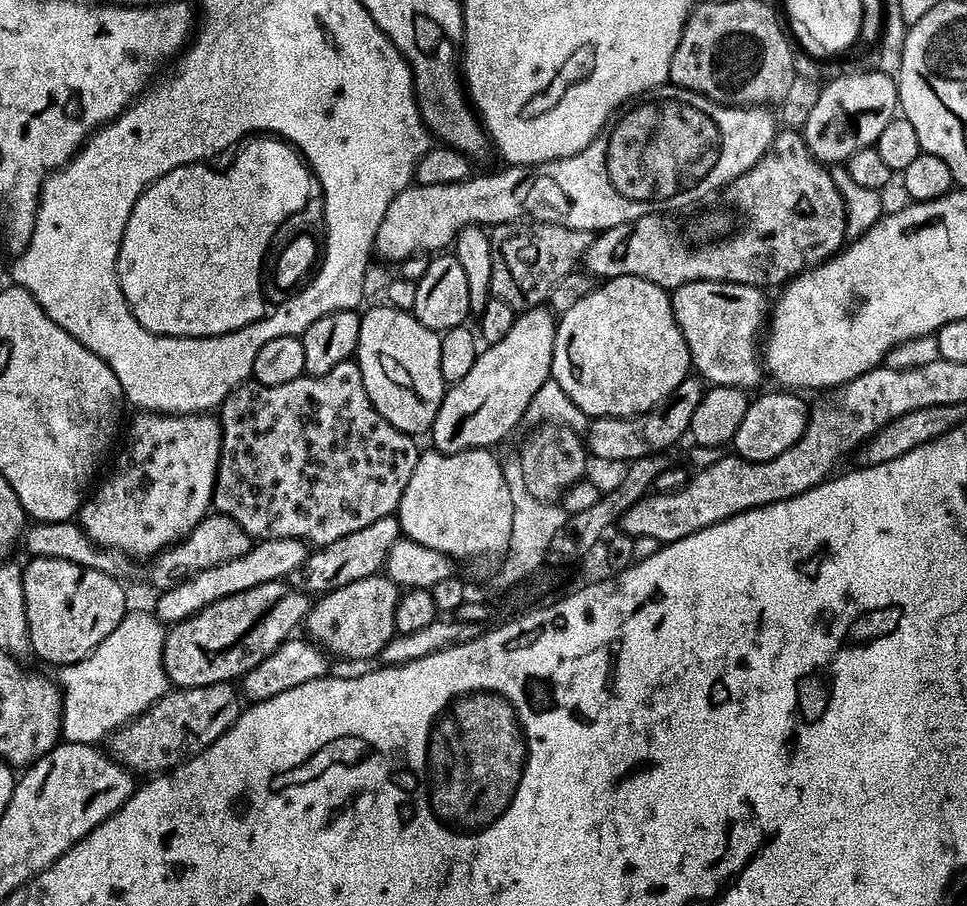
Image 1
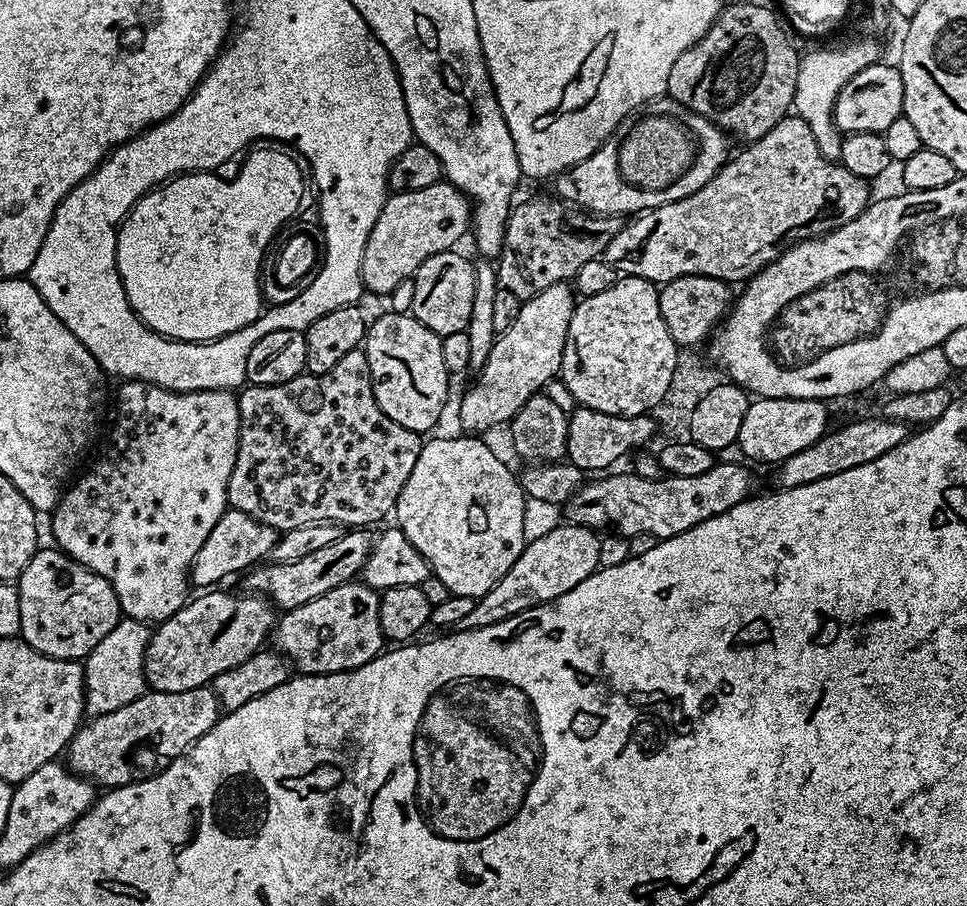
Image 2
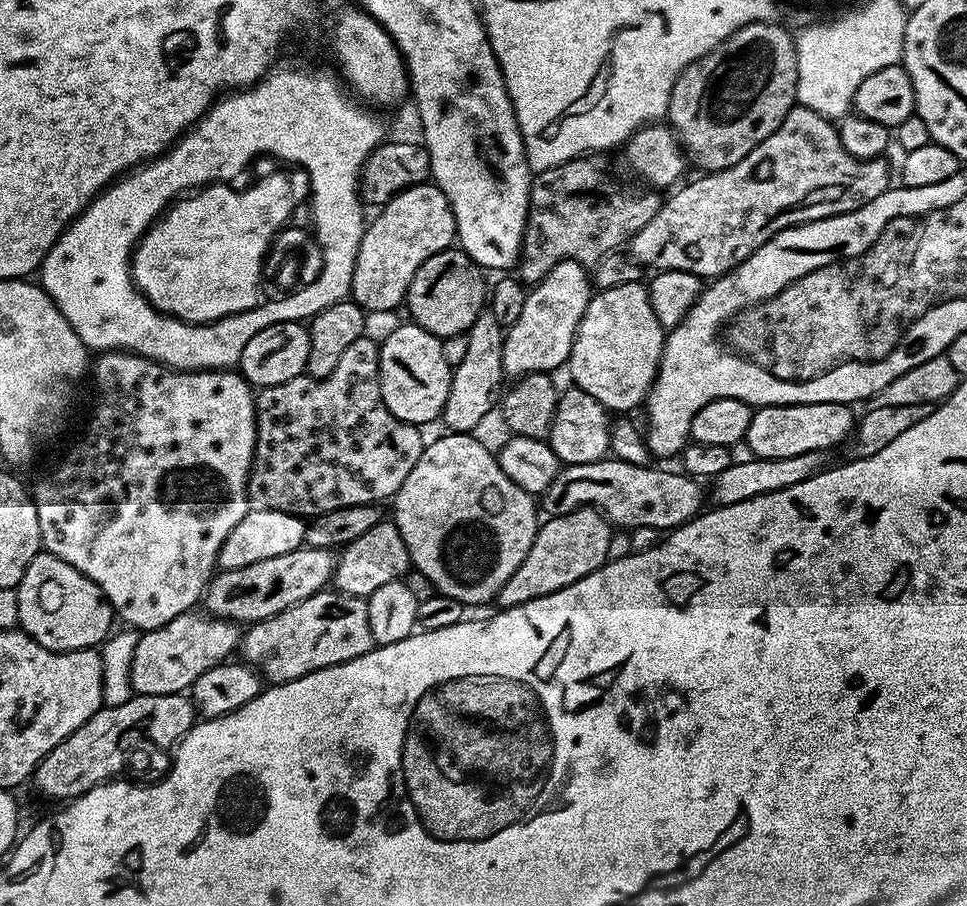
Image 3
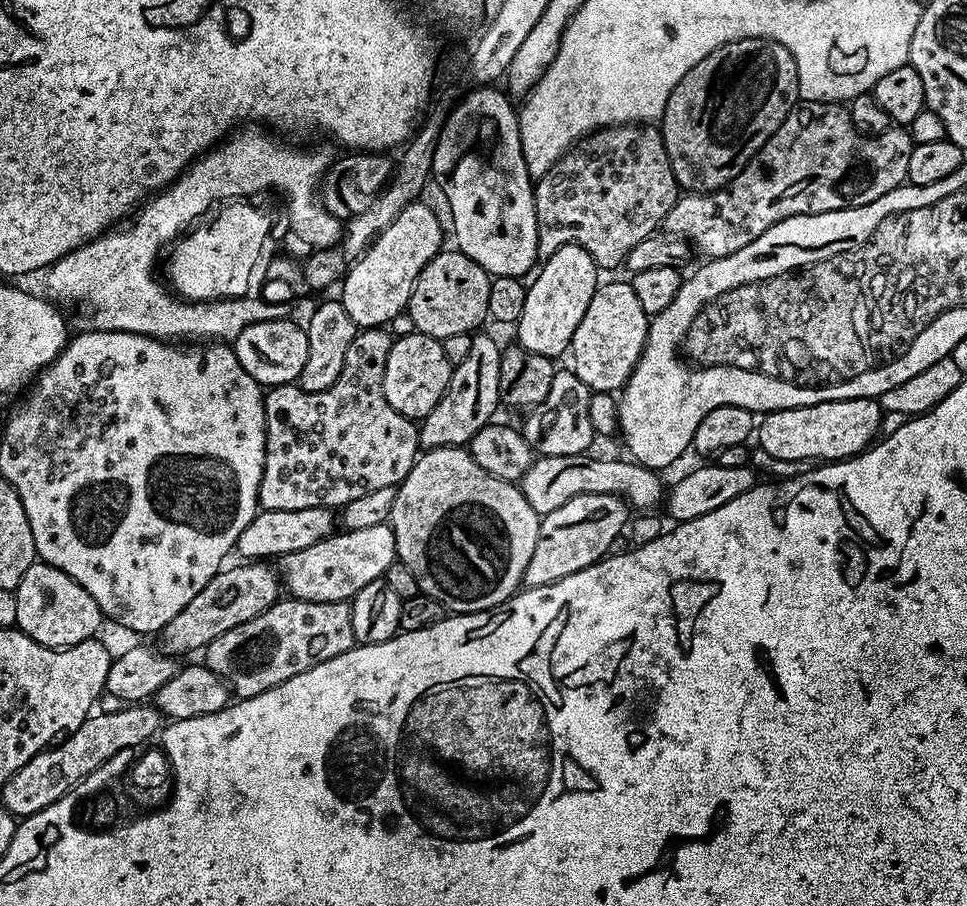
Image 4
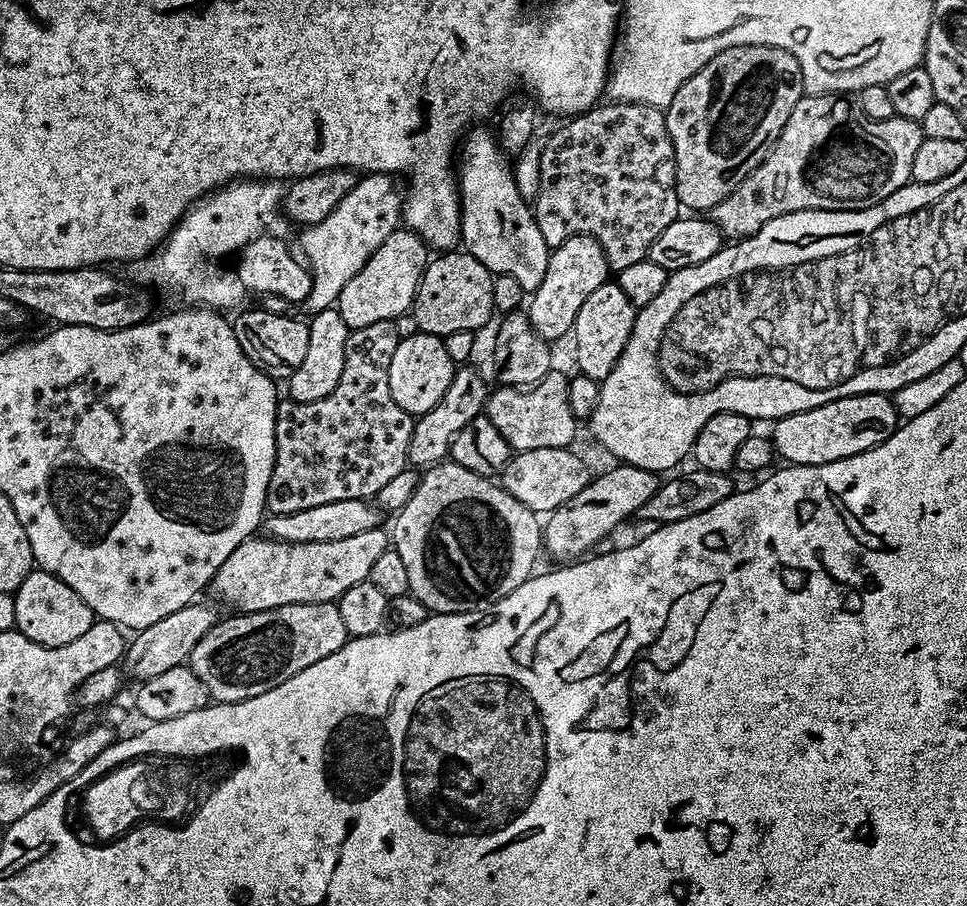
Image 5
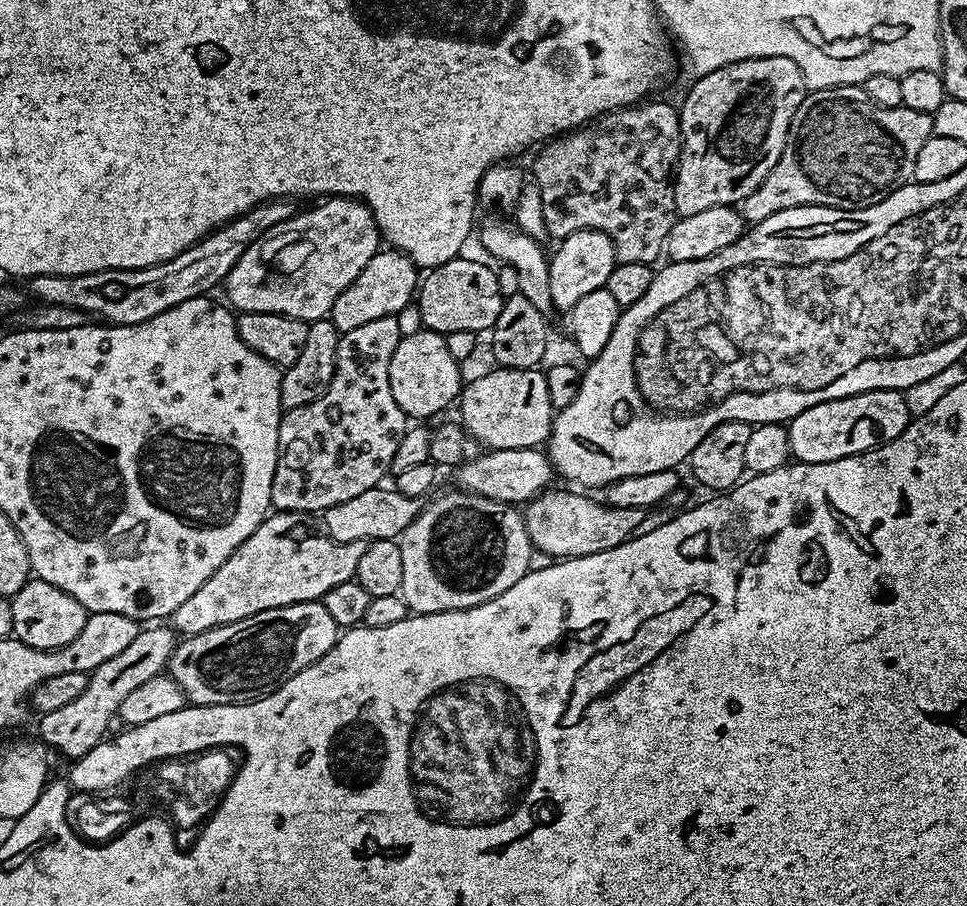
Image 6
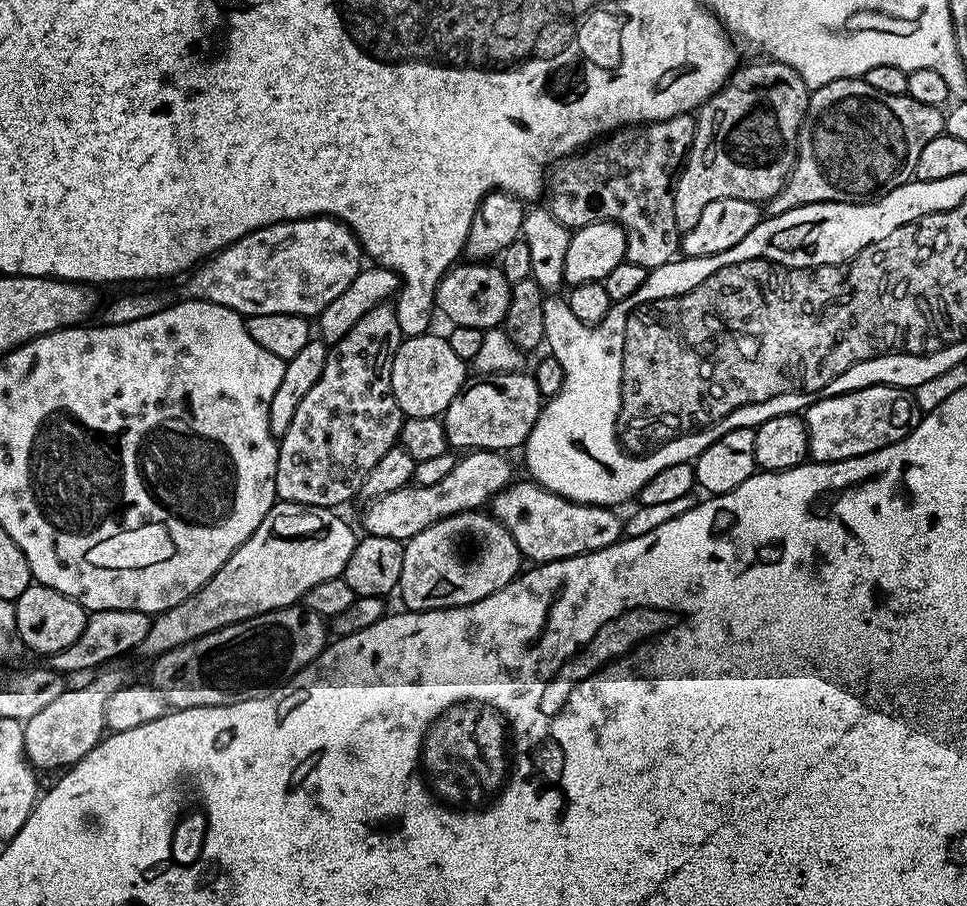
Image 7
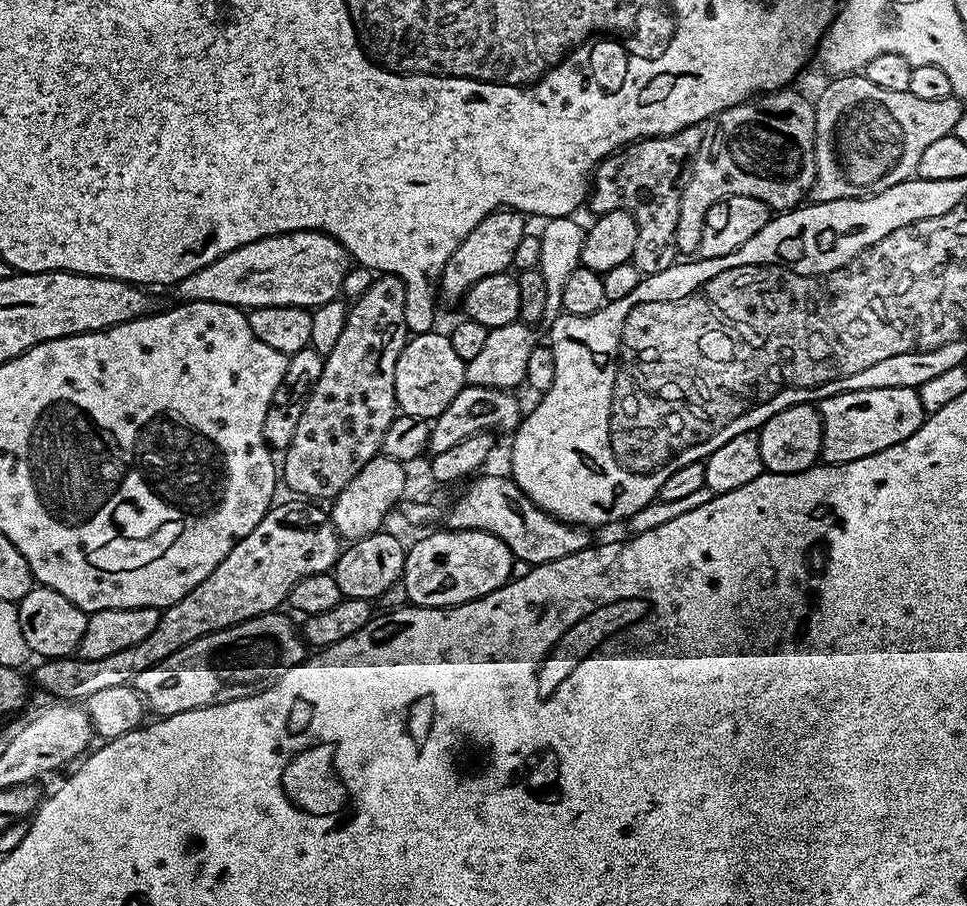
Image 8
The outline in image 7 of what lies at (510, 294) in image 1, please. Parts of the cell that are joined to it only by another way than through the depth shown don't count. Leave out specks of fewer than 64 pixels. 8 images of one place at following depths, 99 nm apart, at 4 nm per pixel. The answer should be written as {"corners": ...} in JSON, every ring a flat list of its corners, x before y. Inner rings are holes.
{"corners":[[683,112,674,118,655,120,649,124,633,124,626,128,618,128,615,132,587,145,583,150,574,152,570,156,565,156,564,159,558,160,552,165,546,176,546,207,552,211,554,218,558,218,558,222,562,222,562,226,566,226,569,230,575,230,582,226,590,226,599,220,613,220,615,224,622,226,622,230,626,234,627,260,634,262,634,266,642,266,649,270,658,266,666,266,681,255,680,238,682,233,678,222,674,222,674,194,678,186,680,171,684,169,684,161,688,158,688,151,692,149,695,133,696,117,690,112]]}

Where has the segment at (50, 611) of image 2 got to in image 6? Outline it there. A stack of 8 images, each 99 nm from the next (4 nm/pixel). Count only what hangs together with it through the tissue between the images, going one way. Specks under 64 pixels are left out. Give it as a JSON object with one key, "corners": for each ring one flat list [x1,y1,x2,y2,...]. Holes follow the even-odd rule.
{"corners":[[29,579,28,583,11,597,12,606,12,636,21,640,31,648,61,648,78,634,82,634,82,626,88,621,89,613,70,594,58,590,58,586,50,586,50,582]]}

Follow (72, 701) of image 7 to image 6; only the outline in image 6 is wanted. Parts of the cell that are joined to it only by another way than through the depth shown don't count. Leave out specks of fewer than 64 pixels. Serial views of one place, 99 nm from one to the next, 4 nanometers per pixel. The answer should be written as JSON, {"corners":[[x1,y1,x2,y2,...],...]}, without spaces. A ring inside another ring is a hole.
{"corners":[[144,626,140,633,126,646,110,658,110,662,102,662,102,666,95,668,88,678,86,690,74,698,67,706,61,706,59,710,50,710,43,713,40,724,39,739,43,740,49,749,61,752,64,756,79,758,86,755,94,746,98,746,109,735,108,727,112,719,117,719,122,701,127,698,142,682,149,678,161,675,168,667,168,659,176,649,178,636,171,627]]}

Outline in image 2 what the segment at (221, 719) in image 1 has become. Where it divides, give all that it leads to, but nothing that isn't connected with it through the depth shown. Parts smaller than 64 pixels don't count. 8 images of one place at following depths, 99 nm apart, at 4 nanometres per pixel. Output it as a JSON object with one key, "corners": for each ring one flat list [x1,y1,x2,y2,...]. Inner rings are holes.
{"corners":[[211,687,181,692,148,690,134,702,110,714,91,717,69,742,66,764,77,776,83,776,97,785,104,784,105,789,120,788,123,784,132,783,134,779,132,768,128,765,128,755,139,744,153,740,164,758,181,756,194,741,206,734,206,730,214,727,221,715,220,699]]}

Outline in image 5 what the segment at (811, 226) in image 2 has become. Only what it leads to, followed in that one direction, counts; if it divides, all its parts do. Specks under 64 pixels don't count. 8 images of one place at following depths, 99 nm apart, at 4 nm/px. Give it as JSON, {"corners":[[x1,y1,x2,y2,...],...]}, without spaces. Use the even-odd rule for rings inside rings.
{"corners":[[805,94,798,106,790,110,790,118,786,118,786,126,782,126,782,134,767,158,729,196,710,209,710,219,729,241,735,242,754,235,762,225,782,214,802,210,853,212,869,208,911,181,914,154,918,154,918,146,922,146,925,138,919,120,898,115,875,120,862,110,859,99,844,94]]}

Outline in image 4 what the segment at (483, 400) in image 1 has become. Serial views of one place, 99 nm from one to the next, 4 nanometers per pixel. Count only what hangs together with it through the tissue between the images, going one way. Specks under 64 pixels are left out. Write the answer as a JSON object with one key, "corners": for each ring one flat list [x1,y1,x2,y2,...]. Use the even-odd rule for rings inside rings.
{"corners":[[567,244,554,250,531,277,532,284,530,280,527,285,522,318,514,325,514,332,520,339,517,340,519,347,549,358,557,358,563,352,565,355,571,349,574,330,578,330,578,322,582,322,582,314,586,314,586,306,590,306,590,298,596,293,596,275,598,269,594,258,582,246]]}

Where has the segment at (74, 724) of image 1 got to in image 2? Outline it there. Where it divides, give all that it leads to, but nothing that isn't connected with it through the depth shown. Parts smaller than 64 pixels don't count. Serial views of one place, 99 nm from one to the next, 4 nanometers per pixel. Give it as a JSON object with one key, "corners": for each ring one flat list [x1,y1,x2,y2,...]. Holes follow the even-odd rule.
{"corners":[[122,618,83,661,84,710,89,717,110,714,144,695,144,655,149,635,150,628,145,621]]}

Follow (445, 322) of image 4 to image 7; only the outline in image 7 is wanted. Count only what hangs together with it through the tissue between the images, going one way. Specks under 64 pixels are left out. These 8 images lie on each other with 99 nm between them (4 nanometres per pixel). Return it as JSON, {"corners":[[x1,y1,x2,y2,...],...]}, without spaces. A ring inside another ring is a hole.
{"corners":[[488,262,464,263,457,263,440,277,440,284,436,287,437,309,441,313,444,311,452,319,451,323,453,325,474,326,475,328,483,328,485,330,501,327,508,313,508,307,510,306,512,285,509,284,508,279,504,277,502,270,498,266,493,266]]}

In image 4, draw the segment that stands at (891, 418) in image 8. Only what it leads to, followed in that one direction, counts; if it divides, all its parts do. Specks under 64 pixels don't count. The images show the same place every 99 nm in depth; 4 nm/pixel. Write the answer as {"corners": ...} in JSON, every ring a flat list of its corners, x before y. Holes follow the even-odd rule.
{"corners":[[871,396,862,398,846,398,845,400,823,400,801,408,787,408,767,413,764,420,759,421,760,448,768,456,776,460,816,460,812,462,835,462,847,460,850,456,858,456,877,439,876,431,880,428,882,409,879,399]]}

